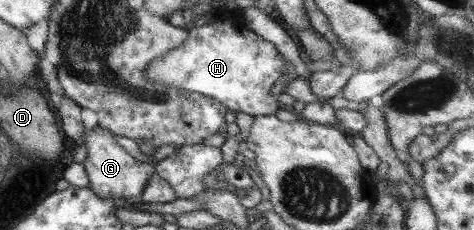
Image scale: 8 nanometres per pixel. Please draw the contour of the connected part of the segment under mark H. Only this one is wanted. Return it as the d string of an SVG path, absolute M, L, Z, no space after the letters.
M224 16L222 20L216 20L211 25L190 29L182 44L170 52L166 52L162 60L150 60L150 64L144 70L144 77L148 81L156 81L162 85L172 84L185 91L209 96L220 101L220 104L238 115L240 113L250 114L253 117L274 115L281 105L276 101L276 96L270 95L270 88L280 78L285 59L270 42L262 40L260 36L246 29L241 23L239 23L240 30L234 30L234 22L236 23L236 20L228 20Z

